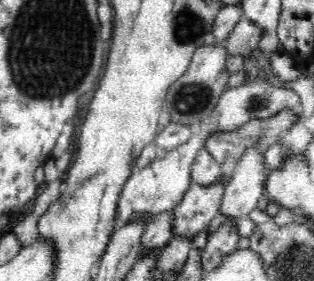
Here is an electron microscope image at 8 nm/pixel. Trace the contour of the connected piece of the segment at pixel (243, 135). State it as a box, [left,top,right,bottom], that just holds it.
[203,109,297,164]

